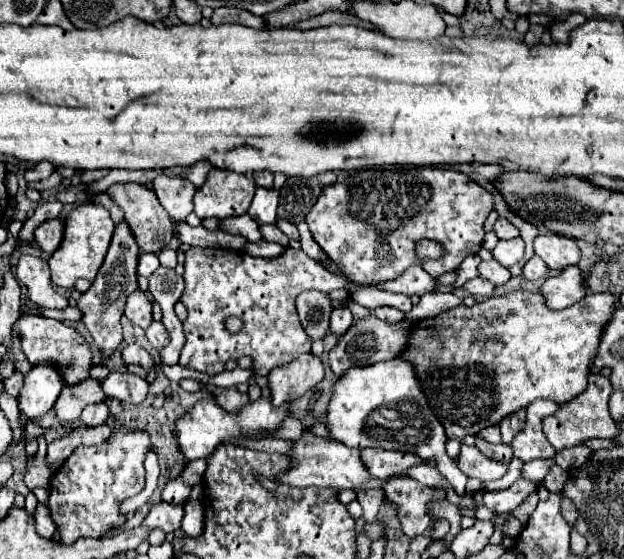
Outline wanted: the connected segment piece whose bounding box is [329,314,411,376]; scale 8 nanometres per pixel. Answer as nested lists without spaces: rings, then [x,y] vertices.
[[[369,314],[367,318],[357,320],[357,322],[347,330],[347,334],[343,334],[343,336],[339,338],[339,342],[335,344],[335,348],[331,348],[331,352],[329,352],[329,368],[331,368],[337,376],[341,376],[345,370],[349,370],[349,368],[353,368],[353,366],[371,366],[371,364],[381,362],[381,360],[397,358],[397,356],[405,350],[409,332],[411,332],[411,326],[409,326],[407,322],[389,324],[389,322],[383,322],[383,320],[379,320],[377,316]]]

